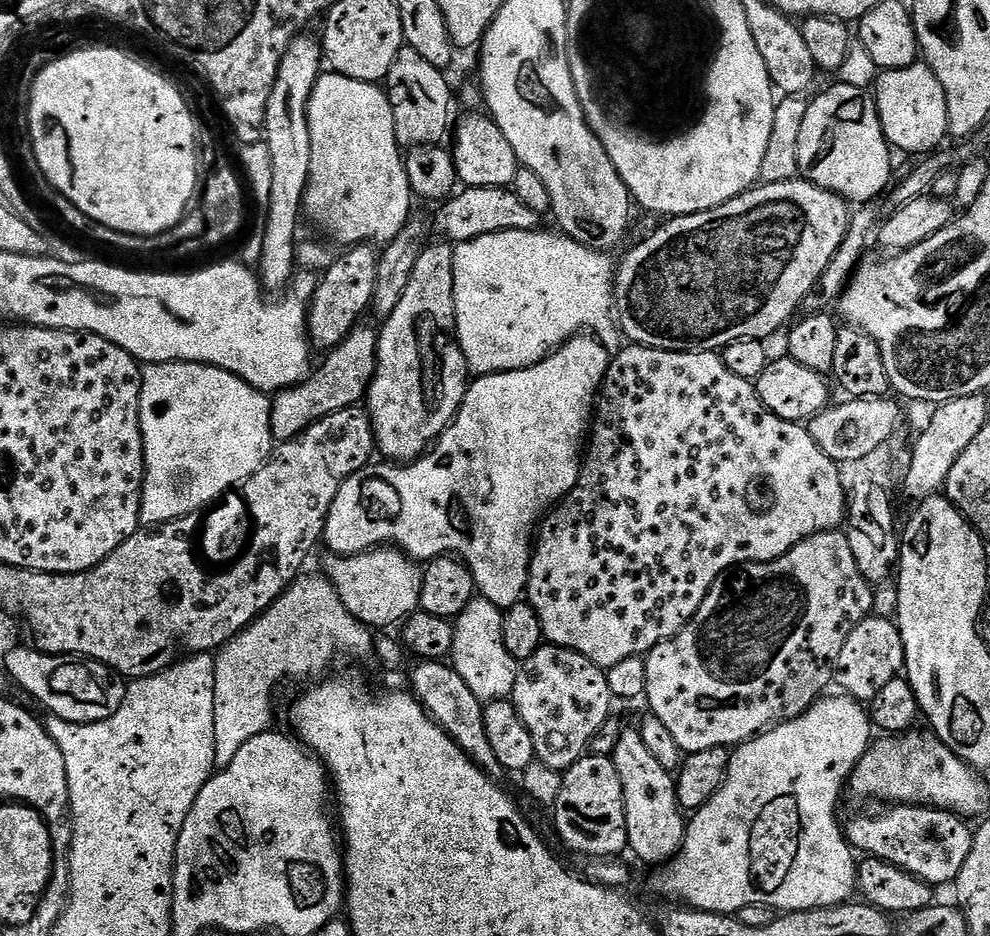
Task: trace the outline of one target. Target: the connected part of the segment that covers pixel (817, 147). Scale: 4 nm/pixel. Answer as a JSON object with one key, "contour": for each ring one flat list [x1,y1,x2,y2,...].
{"contour":[[836,82,833,88,826,89,813,104,805,107,802,130,798,130,798,166,799,175,810,183,835,192,853,205,867,205,876,200,875,196,885,195,892,178,892,156,894,152,884,137,876,101,860,85]]}

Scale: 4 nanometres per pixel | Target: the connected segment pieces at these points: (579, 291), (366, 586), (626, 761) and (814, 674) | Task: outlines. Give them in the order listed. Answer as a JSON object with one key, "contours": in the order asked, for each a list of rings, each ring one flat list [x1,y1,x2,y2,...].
{"contours":[[[510,230,455,245,452,257,456,341,460,343,469,373,477,377,534,366,585,330,609,350,621,347,622,333,614,319,617,265,614,260,612,264,611,255,582,246,559,231,544,231]],[[381,546,356,556,325,555,323,575,338,590,342,606,369,629,388,628,408,619,420,606,422,568,407,552,395,546]],[[625,727,621,731,611,758,618,770,618,778,622,778,630,852,644,864,667,864,680,851,686,827,686,816,676,797,673,773,662,770,635,727]],[[843,531,816,532,810,538,798,542,786,554,777,560,757,560,750,564,741,564,723,572,716,579,714,586,708,591,708,597,702,602,698,614,674,638,654,646,646,654,646,690,644,696,650,707,651,715,662,718,664,725,670,729,674,742,678,742,681,753,687,754,698,750,714,750,715,748,731,749,733,746,745,744,747,740,760,735,761,732,778,724,782,720,797,720,807,712,817,700,829,691,836,671,836,659,842,654,842,646,846,646,846,638,862,622,874,612,874,588,862,576,854,553,850,550,850,542]]]}

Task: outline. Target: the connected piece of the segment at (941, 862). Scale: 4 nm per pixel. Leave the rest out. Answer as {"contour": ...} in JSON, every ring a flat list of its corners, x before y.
{"contour":[[884,806,881,812,864,812,846,824,846,839,857,853,867,854,874,860,885,860,887,864,898,866,920,880,933,886,951,885,962,870,972,849,973,829,967,828,965,821,955,812,931,806]]}

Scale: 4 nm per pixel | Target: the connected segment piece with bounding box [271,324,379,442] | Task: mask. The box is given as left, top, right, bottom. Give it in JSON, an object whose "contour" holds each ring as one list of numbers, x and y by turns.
{"contour":[[359,324,336,348,329,351,328,359,313,371,308,379,292,388,277,393,272,400,271,430,275,441,296,439,315,421,320,421,338,410,353,408,366,397,376,372,377,331]]}

